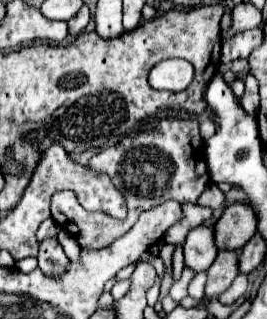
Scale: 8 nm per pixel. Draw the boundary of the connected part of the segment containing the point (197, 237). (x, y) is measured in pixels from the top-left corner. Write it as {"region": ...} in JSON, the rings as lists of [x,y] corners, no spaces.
{"region":[[[199,225],[191,229],[183,243],[183,251],[185,251],[185,265],[189,269],[193,269],[195,273],[207,271],[217,257],[213,227]]]}

